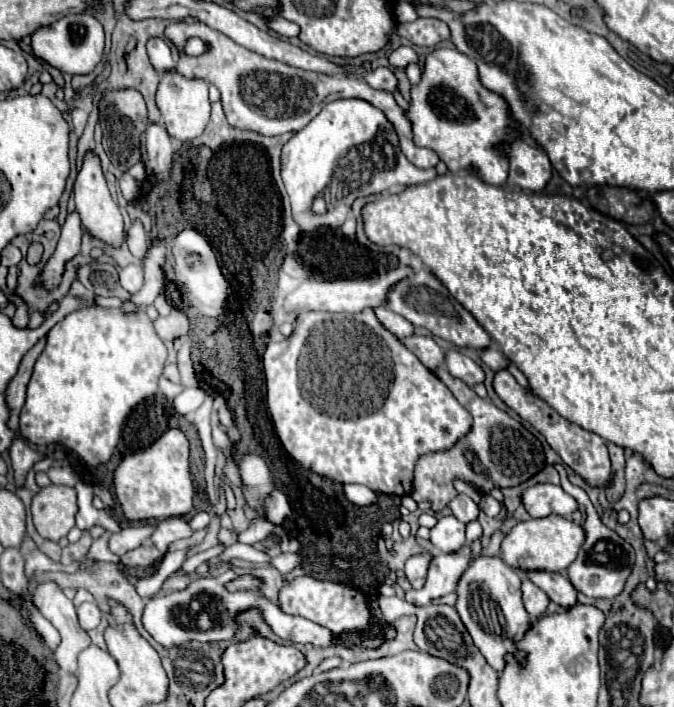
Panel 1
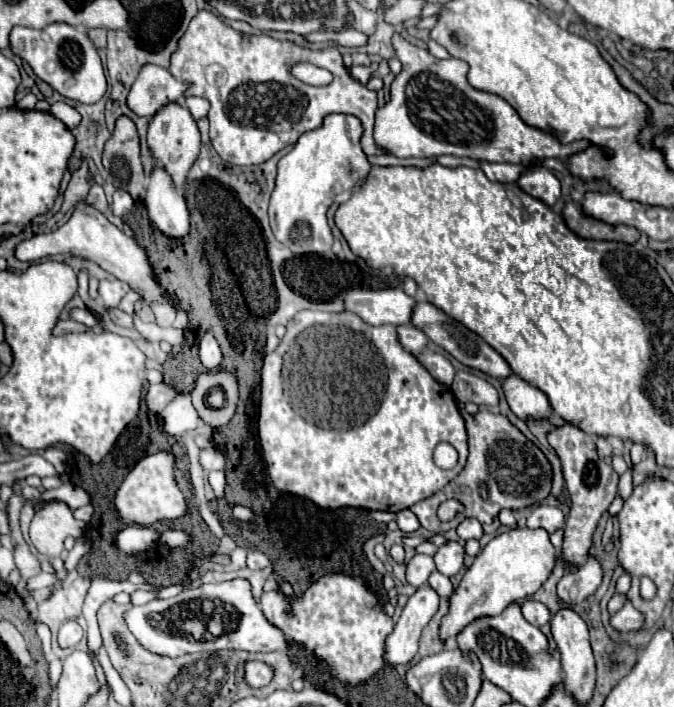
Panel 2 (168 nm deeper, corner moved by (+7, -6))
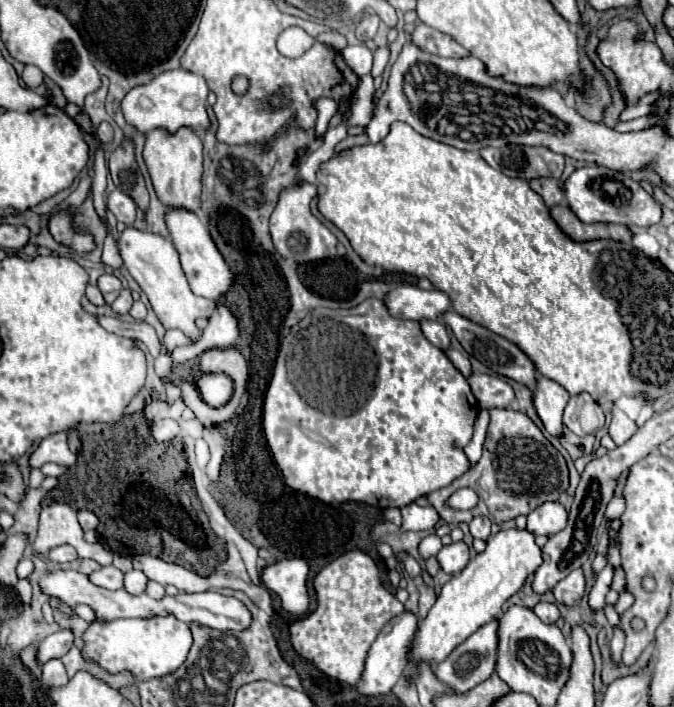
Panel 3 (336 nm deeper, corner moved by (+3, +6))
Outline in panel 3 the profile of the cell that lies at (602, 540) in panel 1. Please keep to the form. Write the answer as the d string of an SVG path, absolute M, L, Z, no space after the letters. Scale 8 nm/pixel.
M577 568L575 572L571 572L563 580L559 580L557 586L553 588L553 594L555 594L557 602L563 602L565 606L577 606L585 594L583 570Z

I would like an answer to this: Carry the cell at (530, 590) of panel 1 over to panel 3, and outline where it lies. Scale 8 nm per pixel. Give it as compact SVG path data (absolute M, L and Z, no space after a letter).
M545 600L537 602L535 608L533 608L533 612L535 612L543 622L557 622L557 618L559 618L557 606L551 604L551 602L545 602Z

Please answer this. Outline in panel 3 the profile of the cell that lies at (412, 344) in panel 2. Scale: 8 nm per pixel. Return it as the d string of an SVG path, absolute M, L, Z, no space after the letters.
M421 320L419 324L421 324L423 336L425 336L433 346L437 346L437 348L441 348L441 350L449 348L449 332L447 332L447 328L445 328L441 322L437 322L437 320Z

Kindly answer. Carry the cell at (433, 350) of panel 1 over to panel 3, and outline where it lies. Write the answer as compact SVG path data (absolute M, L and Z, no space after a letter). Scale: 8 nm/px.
M447 348L445 354L447 354L447 358L453 362L453 366L455 366L463 376L469 376L469 374L471 374L471 364L469 364L469 360L467 360L459 350Z

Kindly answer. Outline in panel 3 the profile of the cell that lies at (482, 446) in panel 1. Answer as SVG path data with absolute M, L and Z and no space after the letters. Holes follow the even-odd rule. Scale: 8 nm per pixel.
M491 408L489 416L491 416L491 422L489 422L487 438L483 444L481 460L477 464L473 464L463 476L453 480L447 488L427 494L427 500L437 510L439 518L451 526L469 522L471 516L475 516L475 514L489 516L495 524L513 520L519 514L527 516L527 512L531 512L531 508L537 508L543 502L559 500L559 494L565 492L569 486L565 458L543 436L543 432L527 418L527 414L511 410L511 408ZM463 486L469 486L479 494L479 504L477 504L477 508L467 510L467 512L451 510L445 504L447 496Z

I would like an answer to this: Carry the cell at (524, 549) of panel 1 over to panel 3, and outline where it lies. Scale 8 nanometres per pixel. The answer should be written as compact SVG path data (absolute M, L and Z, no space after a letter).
M509 528L493 534L487 540L487 548L475 558L471 558L469 564L443 586L427 618L419 624L419 630L411 644L409 670L415 672L417 660L425 660L429 664L445 660L453 652L453 648L465 642L479 626L497 618L499 612L503 612L501 608L505 600L517 594L525 584L527 576L533 574L541 564L541 548L537 546L533 532Z

